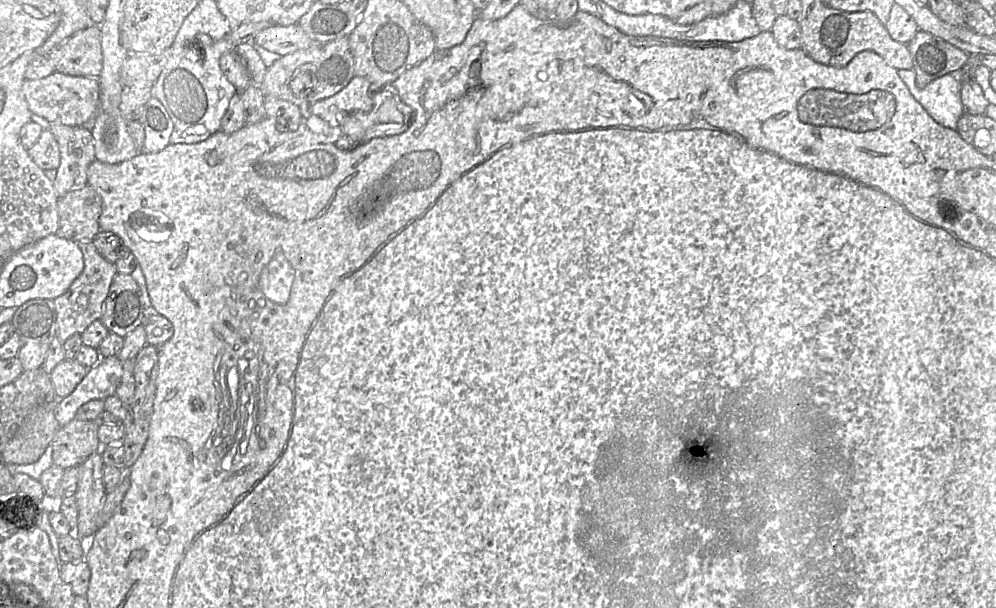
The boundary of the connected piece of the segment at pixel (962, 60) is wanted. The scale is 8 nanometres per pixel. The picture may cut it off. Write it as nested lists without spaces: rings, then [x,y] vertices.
[[[922,30],[907,45],[918,88],[924,88],[943,75],[958,74],[969,58],[965,51]]]

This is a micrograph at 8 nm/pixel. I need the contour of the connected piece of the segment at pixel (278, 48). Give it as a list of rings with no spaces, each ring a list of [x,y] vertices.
[[[298,24],[269,26],[258,32],[252,43],[280,56],[305,50],[316,44]]]

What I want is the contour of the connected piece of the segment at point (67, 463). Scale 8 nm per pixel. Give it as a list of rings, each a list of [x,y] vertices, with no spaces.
[[[74,418],[59,428],[51,447],[55,466],[63,470],[79,467],[102,448],[98,438],[98,425],[95,421]]]

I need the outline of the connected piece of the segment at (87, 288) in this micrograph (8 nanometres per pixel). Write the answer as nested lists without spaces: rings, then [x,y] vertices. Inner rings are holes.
[[[82,241],[78,244],[83,253],[84,269],[69,289],[53,300],[57,314],[57,337],[62,342],[74,334],[81,335],[91,323],[101,319],[105,299],[118,273],[115,263],[102,257],[92,241]]]

